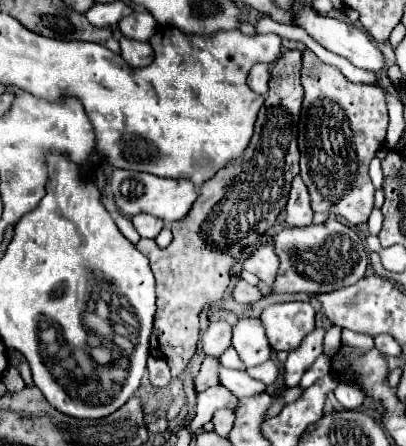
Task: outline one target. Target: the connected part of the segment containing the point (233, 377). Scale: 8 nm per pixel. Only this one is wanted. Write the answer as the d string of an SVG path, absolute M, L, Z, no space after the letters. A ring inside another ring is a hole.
M219 364L219 382L229 388L237 398L245 398L245 396L255 396L265 392L265 384L261 384L259 380L249 378L247 372L241 370L231 370L225 368L223 364Z

